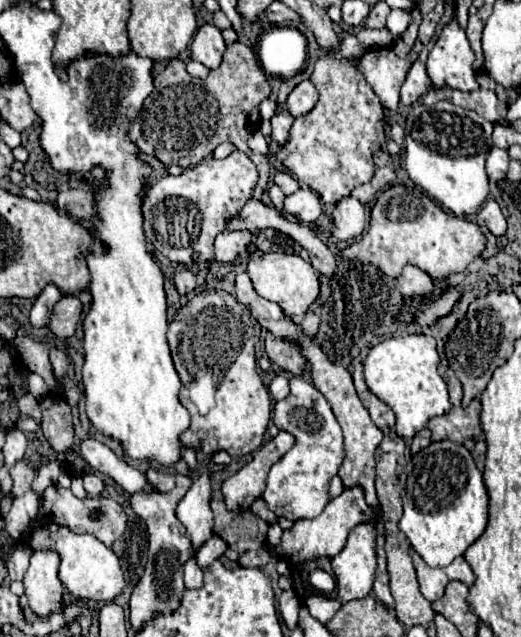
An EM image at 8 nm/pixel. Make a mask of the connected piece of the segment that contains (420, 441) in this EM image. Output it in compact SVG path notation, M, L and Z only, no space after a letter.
M425 428L425 430L421 430L415 438L413 438L413 444L411 444L411 452L413 454L417 454L419 450L423 450L423 448L427 448L431 444L431 432L429 432L429 428Z

